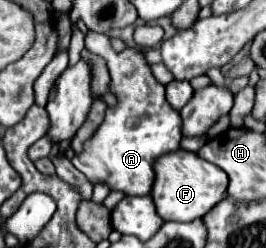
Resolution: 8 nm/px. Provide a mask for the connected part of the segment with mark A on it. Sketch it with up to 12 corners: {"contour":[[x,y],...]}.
{"contour":[[143,51],[107,61],[117,105],[71,163],[93,185],[149,195],[155,159],[179,149],[179,111]]}

